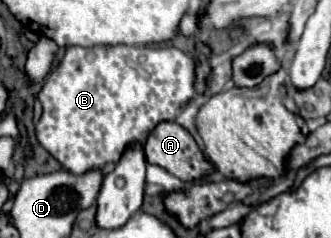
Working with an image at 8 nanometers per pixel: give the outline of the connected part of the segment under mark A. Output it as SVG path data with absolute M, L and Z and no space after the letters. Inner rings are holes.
M160 123L146 139L144 143L144 155L146 161L152 165L158 165L162 169L166 169L168 173L172 173L174 177L182 179L182 181L194 181L194 179L202 179L206 175L212 173L212 163L204 157L204 153L200 151L200 147L196 145L194 137L178 123Z

